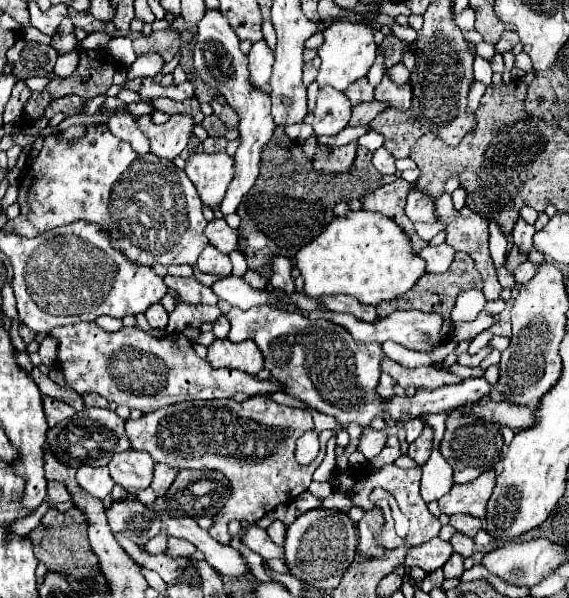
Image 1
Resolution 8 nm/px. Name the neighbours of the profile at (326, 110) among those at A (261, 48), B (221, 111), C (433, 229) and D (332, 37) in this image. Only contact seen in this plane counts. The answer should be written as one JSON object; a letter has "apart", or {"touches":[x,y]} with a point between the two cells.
{"A":"apart","B":"apart","C":"apart","D":{"touches":[333,87]}}

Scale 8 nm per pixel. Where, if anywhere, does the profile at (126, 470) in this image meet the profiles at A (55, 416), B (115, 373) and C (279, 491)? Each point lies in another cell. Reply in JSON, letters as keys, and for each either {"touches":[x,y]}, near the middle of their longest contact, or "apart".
{"A":"apart","B":"apart","C":{"touches":[145,451]}}

